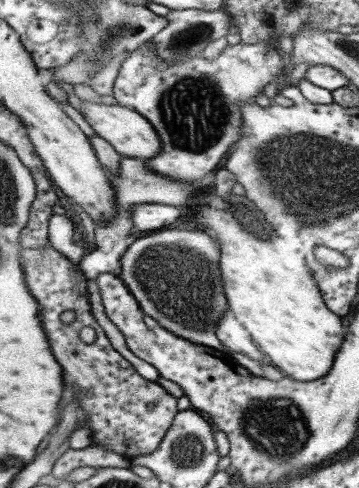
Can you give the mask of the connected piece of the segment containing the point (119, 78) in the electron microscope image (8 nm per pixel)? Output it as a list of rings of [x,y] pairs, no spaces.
[[[151,40],[143,43],[122,62],[113,85],[113,96],[124,107],[130,107],[145,117],[156,130],[161,141],[161,150],[153,158],[144,160],[152,171],[160,175],[193,183],[204,178],[212,171],[226,151],[241,138],[242,104],[251,104],[263,92],[264,86],[275,81],[280,87],[287,83],[289,72],[282,64],[280,49],[272,43],[244,44],[226,46],[214,60],[206,60],[201,55],[188,58],[164,60],[157,55]]]

